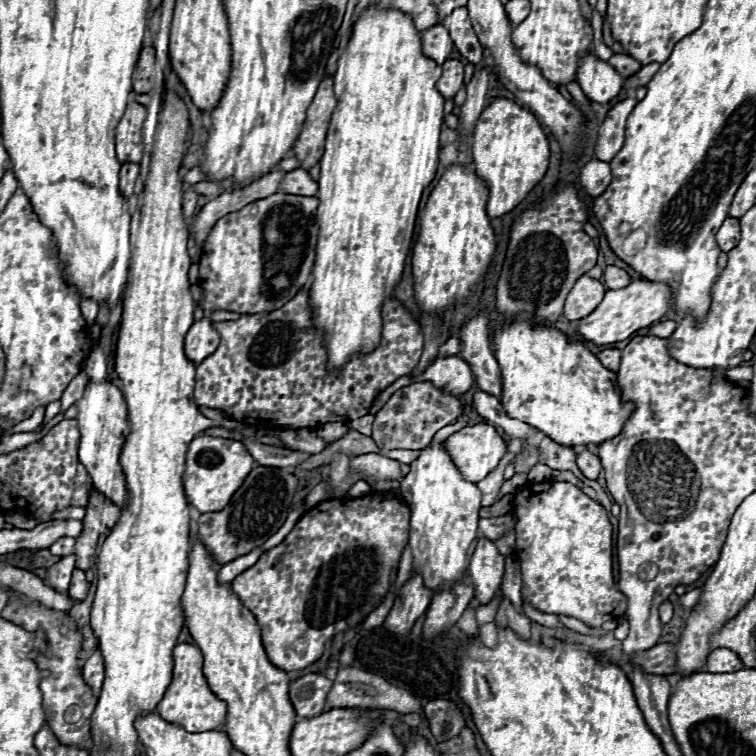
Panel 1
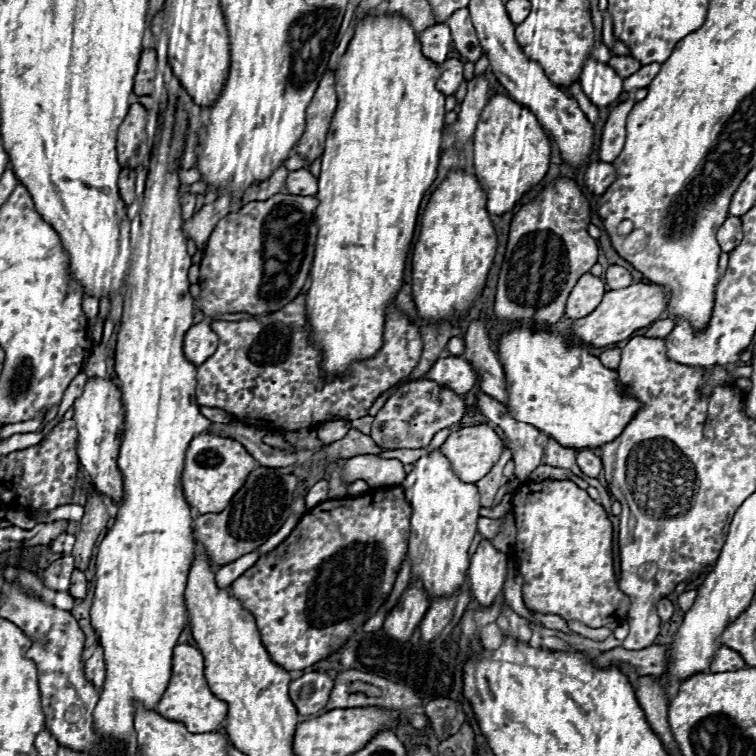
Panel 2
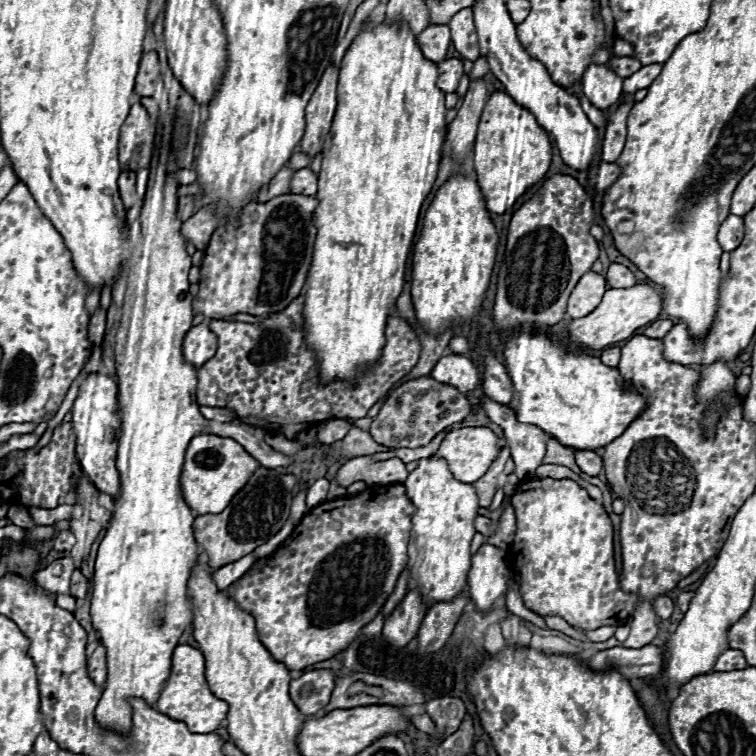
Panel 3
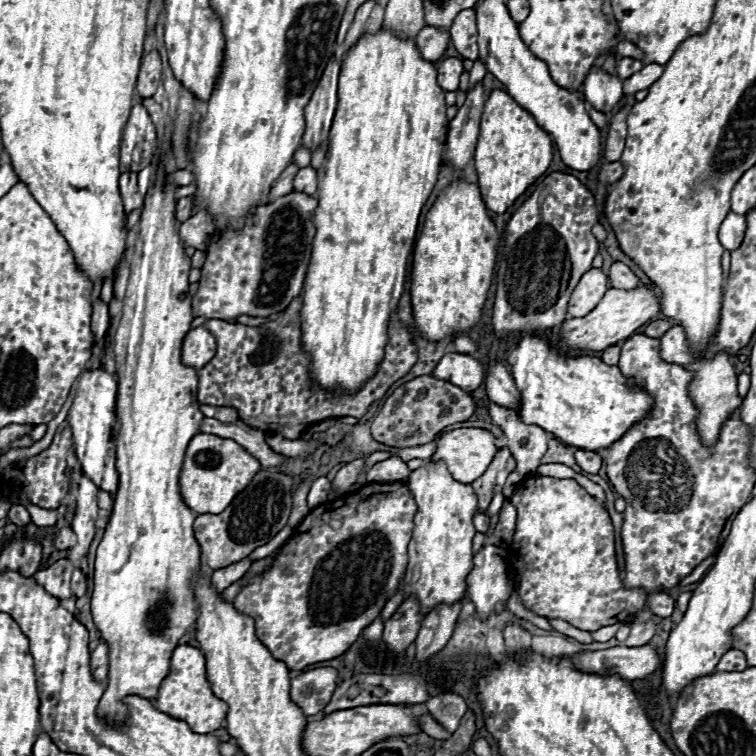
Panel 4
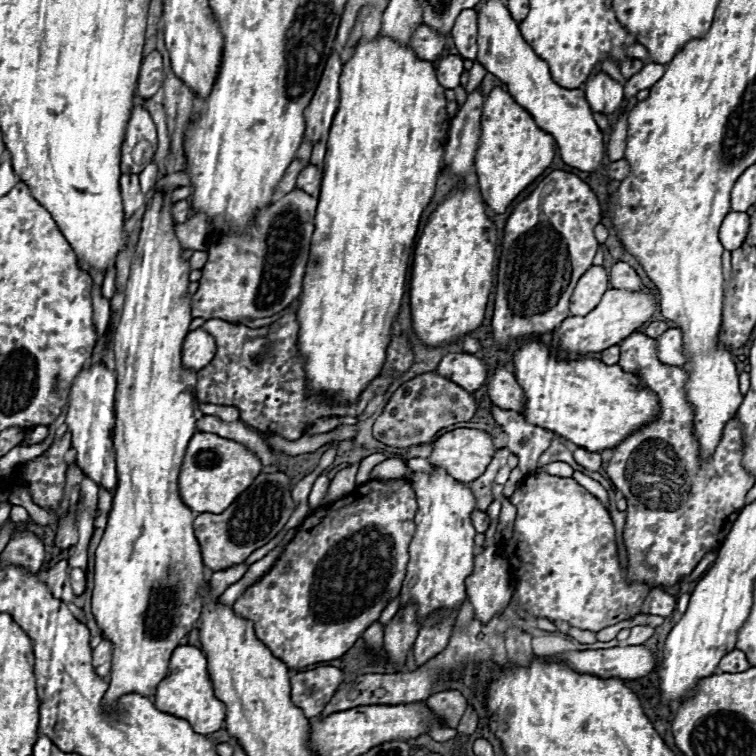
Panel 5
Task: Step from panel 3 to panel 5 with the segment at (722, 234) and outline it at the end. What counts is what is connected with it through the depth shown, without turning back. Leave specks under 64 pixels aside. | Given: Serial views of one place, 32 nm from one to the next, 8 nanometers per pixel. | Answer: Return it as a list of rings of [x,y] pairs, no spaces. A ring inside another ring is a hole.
[[[730,212],[720,228],[720,242],[726,250],[736,250],[744,244],[748,236],[748,214],[746,212]]]

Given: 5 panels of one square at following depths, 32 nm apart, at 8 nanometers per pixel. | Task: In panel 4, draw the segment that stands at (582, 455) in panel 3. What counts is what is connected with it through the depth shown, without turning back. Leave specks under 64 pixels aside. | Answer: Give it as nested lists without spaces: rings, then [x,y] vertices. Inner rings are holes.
[[[576,450],[574,452],[574,458],[576,462],[582,466],[582,470],[590,472],[590,474],[596,474],[602,466],[602,458],[596,454],[596,452],[588,452],[588,450]]]

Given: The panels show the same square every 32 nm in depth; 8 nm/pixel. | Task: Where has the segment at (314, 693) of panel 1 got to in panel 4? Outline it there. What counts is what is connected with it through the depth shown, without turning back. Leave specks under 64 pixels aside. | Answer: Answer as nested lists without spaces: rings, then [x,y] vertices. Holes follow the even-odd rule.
[[[314,668],[292,678],[292,702],[302,708],[306,716],[314,716],[330,702],[332,690],[336,690],[340,674],[336,668]]]

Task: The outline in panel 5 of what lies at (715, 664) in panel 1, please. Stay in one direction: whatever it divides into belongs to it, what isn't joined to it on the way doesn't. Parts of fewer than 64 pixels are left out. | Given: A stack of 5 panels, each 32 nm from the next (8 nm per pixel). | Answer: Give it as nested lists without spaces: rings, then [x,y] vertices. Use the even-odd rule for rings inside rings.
[[[742,650],[728,652],[718,664],[718,672],[744,672],[748,668],[750,668],[750,662]]]

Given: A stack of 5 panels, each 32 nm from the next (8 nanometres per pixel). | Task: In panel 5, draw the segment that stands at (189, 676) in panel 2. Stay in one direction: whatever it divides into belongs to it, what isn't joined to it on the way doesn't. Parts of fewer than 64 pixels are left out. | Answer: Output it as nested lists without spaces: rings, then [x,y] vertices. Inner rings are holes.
[[[178,646],[170,658],[168,676],[158,684],[154,704],[158,710],[168,712],[172,716],[184,718],[192,724],[194,732],[198,734],[212,734],[218,732],[224,724],[226,706],[214,696],[214,686],[208,674],[206,656],[200,648],[194,646]]]

